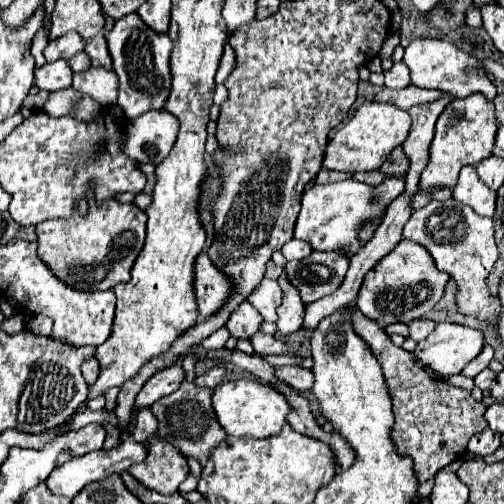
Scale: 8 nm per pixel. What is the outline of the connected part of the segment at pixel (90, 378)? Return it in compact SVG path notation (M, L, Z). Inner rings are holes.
M90 358L84 362L81 370L84 372L84 378L86 378L88 384L92 384L92 382L98 378L98 362L96 362L94 358Z

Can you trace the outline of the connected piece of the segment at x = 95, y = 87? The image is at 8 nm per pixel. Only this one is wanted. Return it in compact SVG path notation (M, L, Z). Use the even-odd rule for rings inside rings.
M90 66L88 70L74 72L72 88L92 96L100 106L114 106L116 104L116 96L118 96L118 78L116 78L114 70L106 70L104 66Z

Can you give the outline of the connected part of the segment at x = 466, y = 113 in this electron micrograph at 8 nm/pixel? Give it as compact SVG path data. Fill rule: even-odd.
M472 94L472 98L452 100L436 122L436 136L430 148L430 162L422 170L420 188L422 190L440 188L440 186L454 188L462 166L466 164L476 166L480 160L492 156L496 130L498 130L496 112L494 112L494 104L488 98L484 98L482 94Z

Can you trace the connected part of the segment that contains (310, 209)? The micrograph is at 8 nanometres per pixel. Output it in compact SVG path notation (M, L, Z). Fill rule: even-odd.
M352 178L336 184L326 184L326 186L314 184L302 196L302 210L296 220L294 238L310 242L314 250L338 252L346 258L352 258L362 248L360 232L366 228L366 224L374 220L382 220L388 204L403 193L404 188L404 178L386 178L377 186L362 184Z

